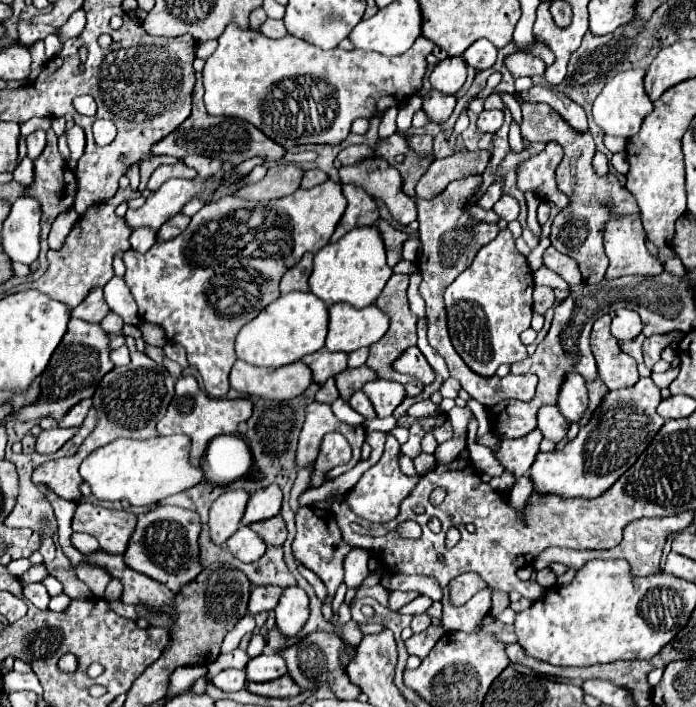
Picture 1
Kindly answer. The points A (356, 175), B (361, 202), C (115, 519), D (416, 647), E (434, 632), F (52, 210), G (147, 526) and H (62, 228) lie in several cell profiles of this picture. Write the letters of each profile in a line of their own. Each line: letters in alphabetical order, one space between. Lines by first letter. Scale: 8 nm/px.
A
B
C
D E
F
G
H

